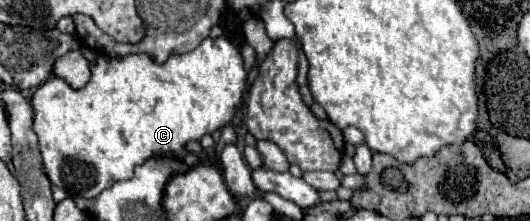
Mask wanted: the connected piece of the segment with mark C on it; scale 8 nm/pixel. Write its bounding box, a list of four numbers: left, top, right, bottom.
[33,38,247,198]

